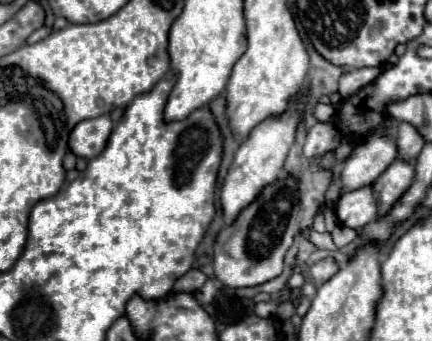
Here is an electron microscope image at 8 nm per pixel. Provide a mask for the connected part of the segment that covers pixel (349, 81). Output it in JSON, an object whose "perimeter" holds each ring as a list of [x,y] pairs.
{"perimeter":[[[362,67],[362,69],[352,69],[348,73],[344,73],[338,81],[338,93],[342,97],[356,93],[358,89],[362,89],[366,83],[374,81],[380,75],[380,67]]]}

